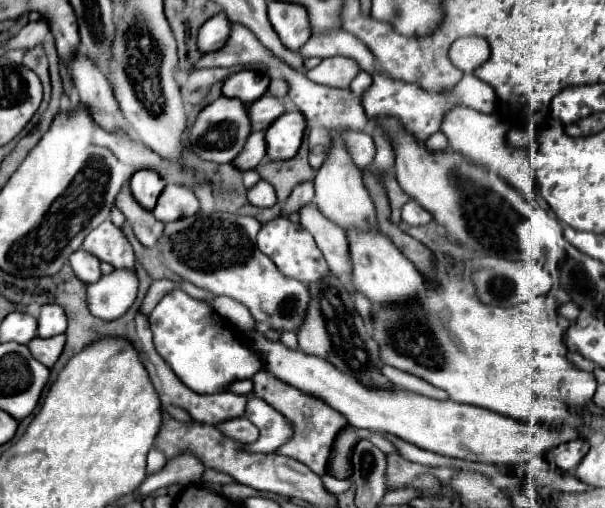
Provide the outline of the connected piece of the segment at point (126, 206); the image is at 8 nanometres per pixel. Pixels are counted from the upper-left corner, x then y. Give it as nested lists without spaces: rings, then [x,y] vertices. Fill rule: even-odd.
[[[129,184],[123,186],[123,190],[117,194],[115,198],[115,208],[119,208],[125,218],[129,220],[129,224],[133,226],[133,232],[137,236],[137,240],[143,246],[157,246],[157,238],[161,236],[163,230],[163,222],[159,222],[151,210],[145,210],[131,194]]]

